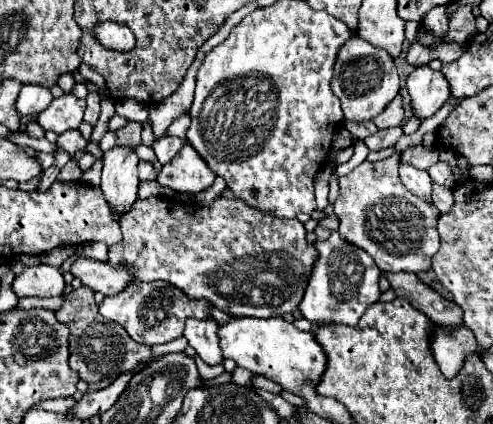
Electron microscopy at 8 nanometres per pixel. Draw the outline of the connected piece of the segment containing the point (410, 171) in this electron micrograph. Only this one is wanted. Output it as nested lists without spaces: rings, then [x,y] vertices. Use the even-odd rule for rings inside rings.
[[[399,162],[399,178],[417,196],[431,198],[431,178],[429,178],[427,170],[419,170],[419,168],[413,168],[411,164]]]

